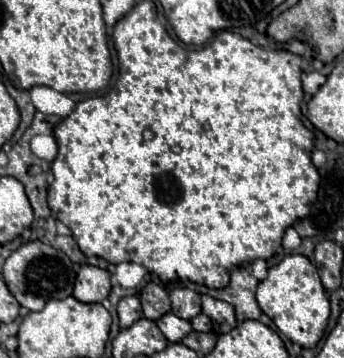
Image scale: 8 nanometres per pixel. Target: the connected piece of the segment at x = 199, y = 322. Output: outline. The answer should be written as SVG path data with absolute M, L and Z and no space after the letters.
M200 313L200 315L196 315L192 321L192 327L194 327L194 331L202 331L202 333L210 333L212 331L212 321L204 315L204 313Z

